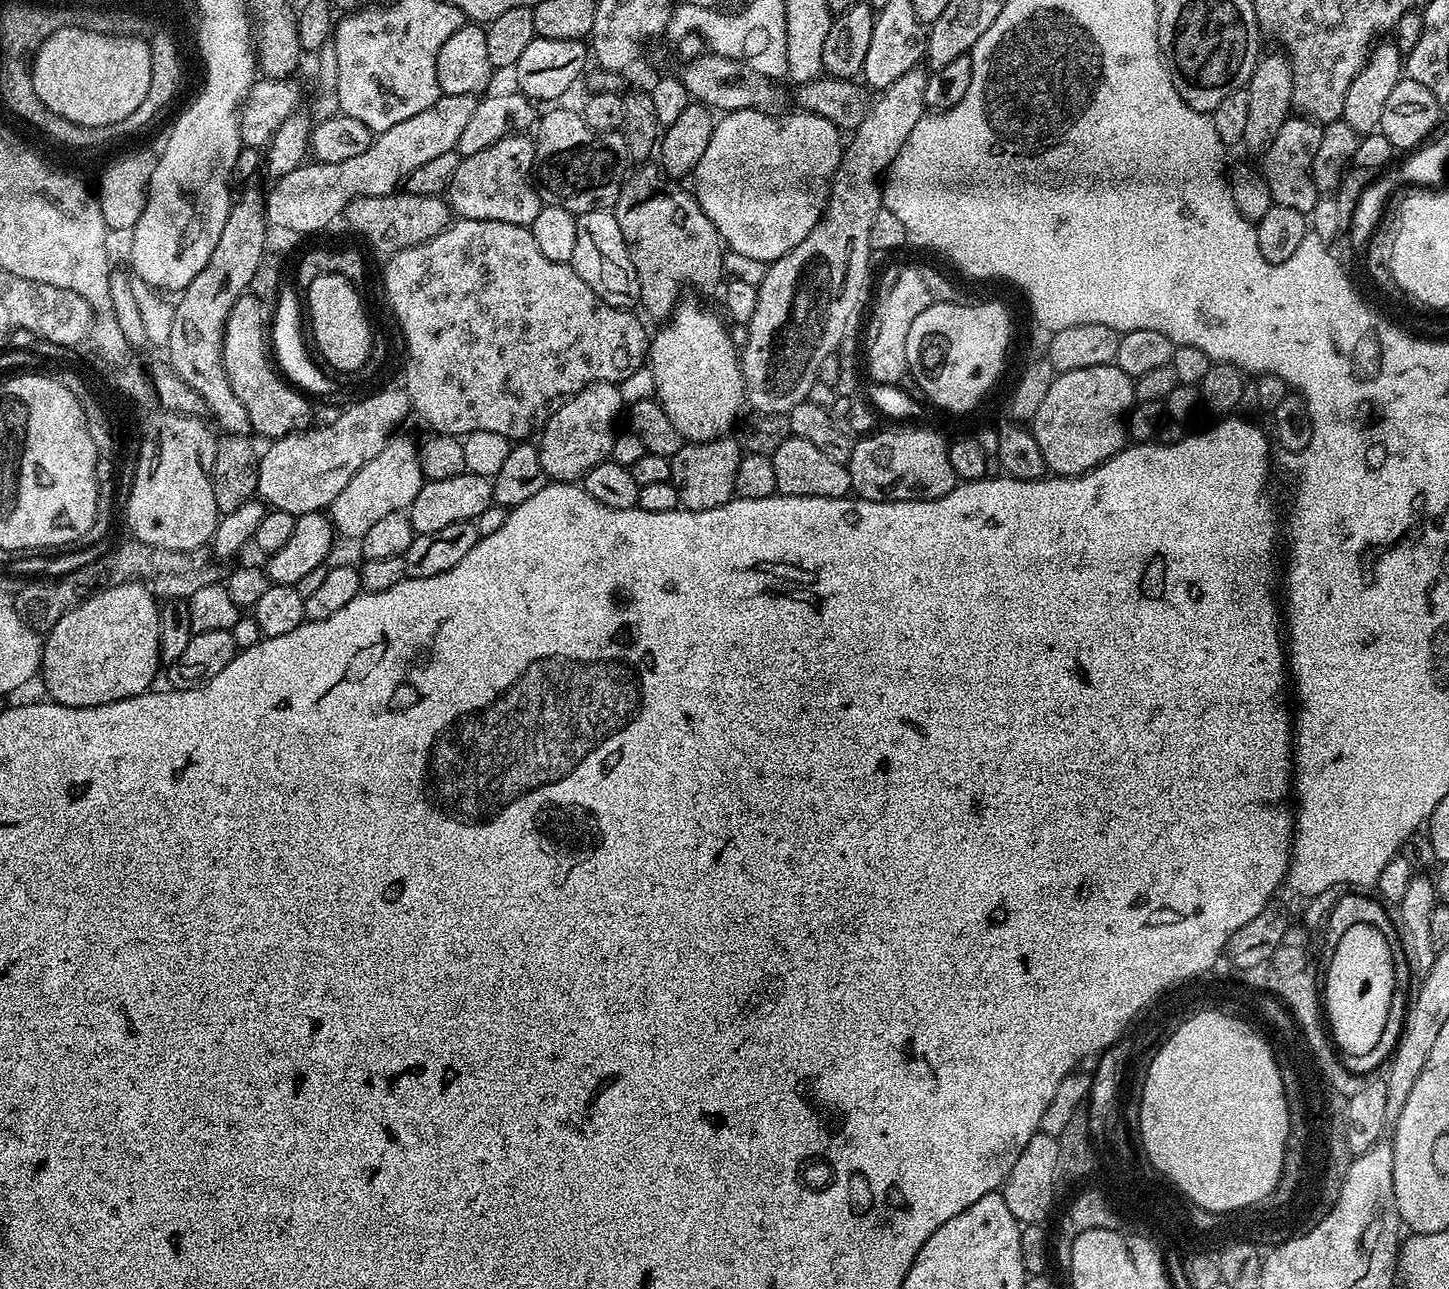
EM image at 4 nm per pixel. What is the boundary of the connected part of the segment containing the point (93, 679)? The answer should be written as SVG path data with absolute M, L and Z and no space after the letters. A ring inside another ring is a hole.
M130 580L126 584L101 588L62 614L55 626L48 629L42 644L39 675L44 676L44 688L52 695L49 697L57 704L85 708L118 702L149 691L155 685L152 683L156 680L156 671L162 668L160 609L157 597L145 584Z

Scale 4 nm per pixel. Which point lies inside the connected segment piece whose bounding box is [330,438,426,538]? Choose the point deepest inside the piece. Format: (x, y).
(388, 483)

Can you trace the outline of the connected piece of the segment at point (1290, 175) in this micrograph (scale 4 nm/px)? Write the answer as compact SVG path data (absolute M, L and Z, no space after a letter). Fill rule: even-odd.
M1289 118L1278 131L1278 136L1262 156L1262 171L1273 204L1290 206L1290 210L1310 214L1314 210L1318 193L1312 181L1314 154L1318 154L1318 146L1322 142L1323 127L1315 120L1307 118Z

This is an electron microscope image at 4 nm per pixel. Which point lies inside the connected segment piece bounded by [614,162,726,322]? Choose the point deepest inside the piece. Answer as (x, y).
(671, 242)

